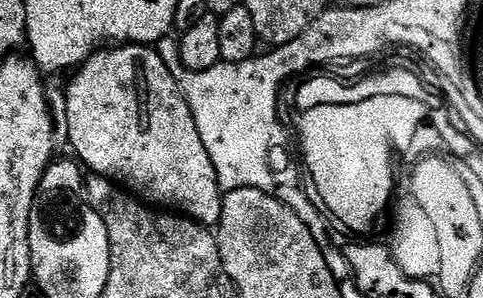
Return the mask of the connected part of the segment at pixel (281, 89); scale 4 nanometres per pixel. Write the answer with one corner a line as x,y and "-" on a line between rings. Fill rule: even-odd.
175,38
162,40
158,50
162,61
166,61
172,75
180,82
194,113
202,145
206,145
206,153
210,153
214,161
214,169
222,172
225,180
237,175
239,186
256,187
299,213
300,167
292,167
292,175
288,175
292,183
284,183
284,171
288,171
288,167
284,167
284,147
296,151
302,134
300,123
296,123
296,103
288,99
288,87
292,87
304,71
312,71
316,55
303,55
300,43
295,39
269,50
269,55
261,54
244,63
221,61
205,71
191,71
180,65
180,44
-
304,58
306,65
300,69

